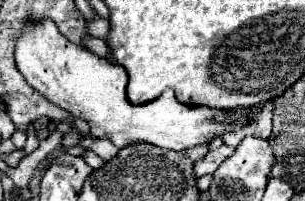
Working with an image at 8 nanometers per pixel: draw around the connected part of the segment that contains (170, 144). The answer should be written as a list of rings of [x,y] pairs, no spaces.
[[[42,21],[40,25],[30,25],[24,29],[16,43],[16,65],[30,87],[40,91],[50,103],[70,111],[72,115],[84,119],[90,125],[92,137],[108,137],[118,149],[124,145],[130,145],[132,141],[148,141],[152,145],[158,145],[162,149],[182,151],[200,143],[206,143],[214,137],[218,137],[228,127],[216,123],[216,117],[220,115],[218,109],[192,109],[176,101],[172,89],[166,89],[156,101],[144,103],[144,105],[132,105],[124,97],[124,81],[128,81],[128,73],[118,63],[108,63],[106,59],[94,55],[92,51],[72,45],[62,33],[58,33],[56,25],[52,21]]]

